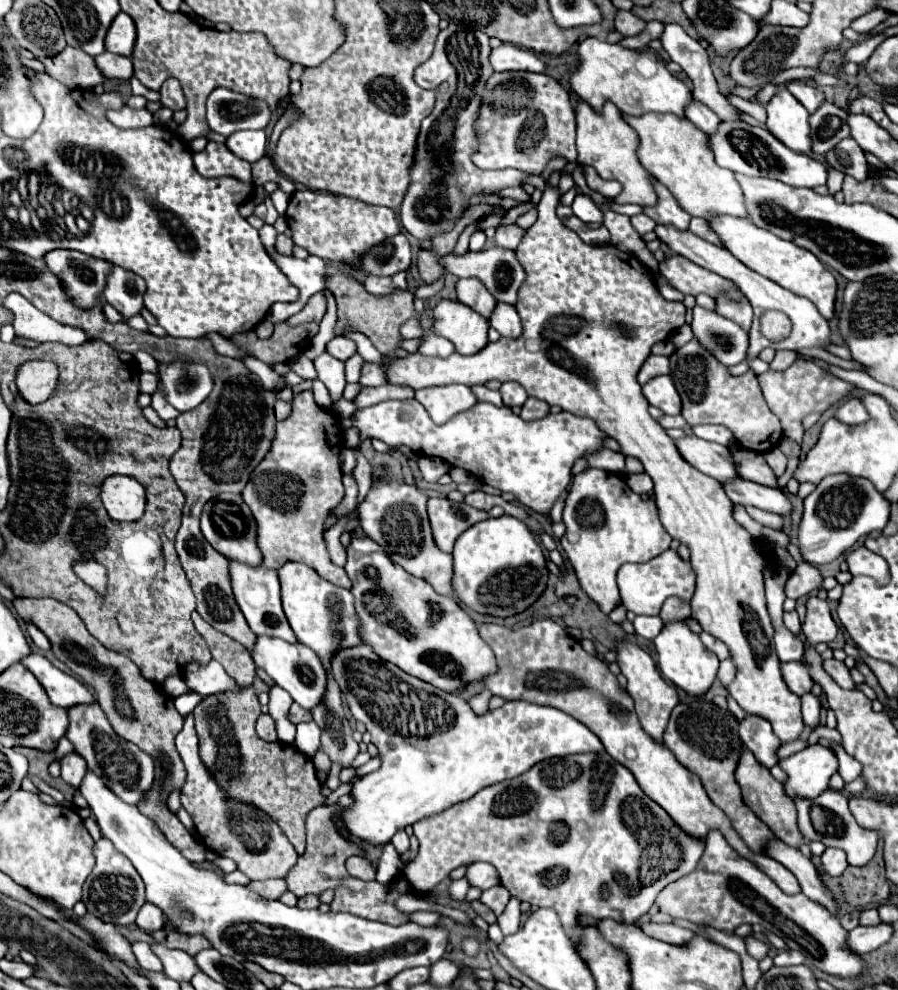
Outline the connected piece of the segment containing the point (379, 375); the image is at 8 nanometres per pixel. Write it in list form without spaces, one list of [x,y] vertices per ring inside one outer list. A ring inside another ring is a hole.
[[[364,362],[359,383],[363,386],[376,387],[387,383],[385,372],[379,366],[371,366],[371,362]]]

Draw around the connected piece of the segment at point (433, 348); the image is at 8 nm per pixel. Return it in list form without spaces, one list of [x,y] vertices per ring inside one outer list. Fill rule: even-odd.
[[[433,330],[427,332],[423,336],[423,342],[419,346],[419,352],[421,354],[427,354],[427,356],[441,356],[441,358],[447,358],[455,352],[455,348],[451,346],[451,342],[447,338],[441,338],[437,336]]]

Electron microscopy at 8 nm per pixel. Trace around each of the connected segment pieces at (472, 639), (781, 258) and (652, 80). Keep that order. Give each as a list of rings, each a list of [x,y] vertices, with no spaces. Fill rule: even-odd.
[[[351,536],[345,572],[353,582],[351,594],[359,618],[359,636],[381,660],[445,692],[459,692],[467,684],[483,682],[497,672],[493,650],[479,636],[477,624],[459,602],[437,594],[427,582],[393,564],[371,538]]]
[[[721,214],[721,216],[713,216],[709,220],[709,226],[719,236],[723,248],[727,248],[747,268],[777,282],[785,290],[791,290],[793,294],[799,294],[799,296],[811,300],[823,318],[827,318],[827,320],[833,318],[837,282],[835,282],[833,274],[825,270],[825,266],[819,262],[819,258],[815,258],[815,254],[811,254],[809,250],[803,250],[801,246],[795,246],[787,240],[781,240],[763,228],[757,228],[747,218],[735,218],[735,216]]]
[[[585,38],[577,44],[579,66],[569,78],[571,90],[593,108],[601,108],[611,100],[621,112],[645,114],[645,112],[673,112],[683,116],[683,106],[691,98],[691,90],[655,58],[653,52],[627,50],[621,44],[609,44],[597,38]]]

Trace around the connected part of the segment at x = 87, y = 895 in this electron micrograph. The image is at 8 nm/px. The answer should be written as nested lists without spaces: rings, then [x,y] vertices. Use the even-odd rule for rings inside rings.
[[[101,838],[93,846],[95,854],[95,868],[87,876],[83,884],[83,904],[87,906],[87,912],[97,916],[101,922],[109,922],[115,926],[127,926],[133,924],[137,918],[139,908],[145,904],[145,886],[139,878],[137,870],[119,854],[107,838]]]

